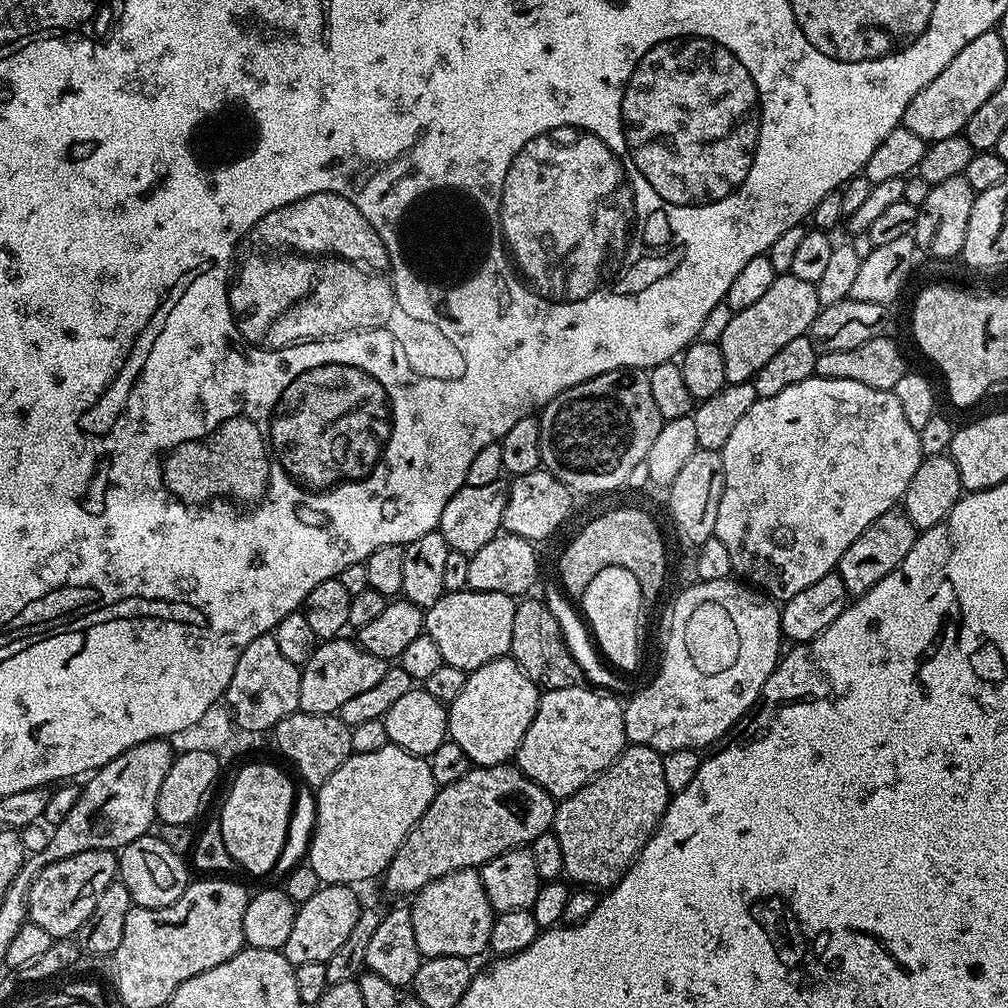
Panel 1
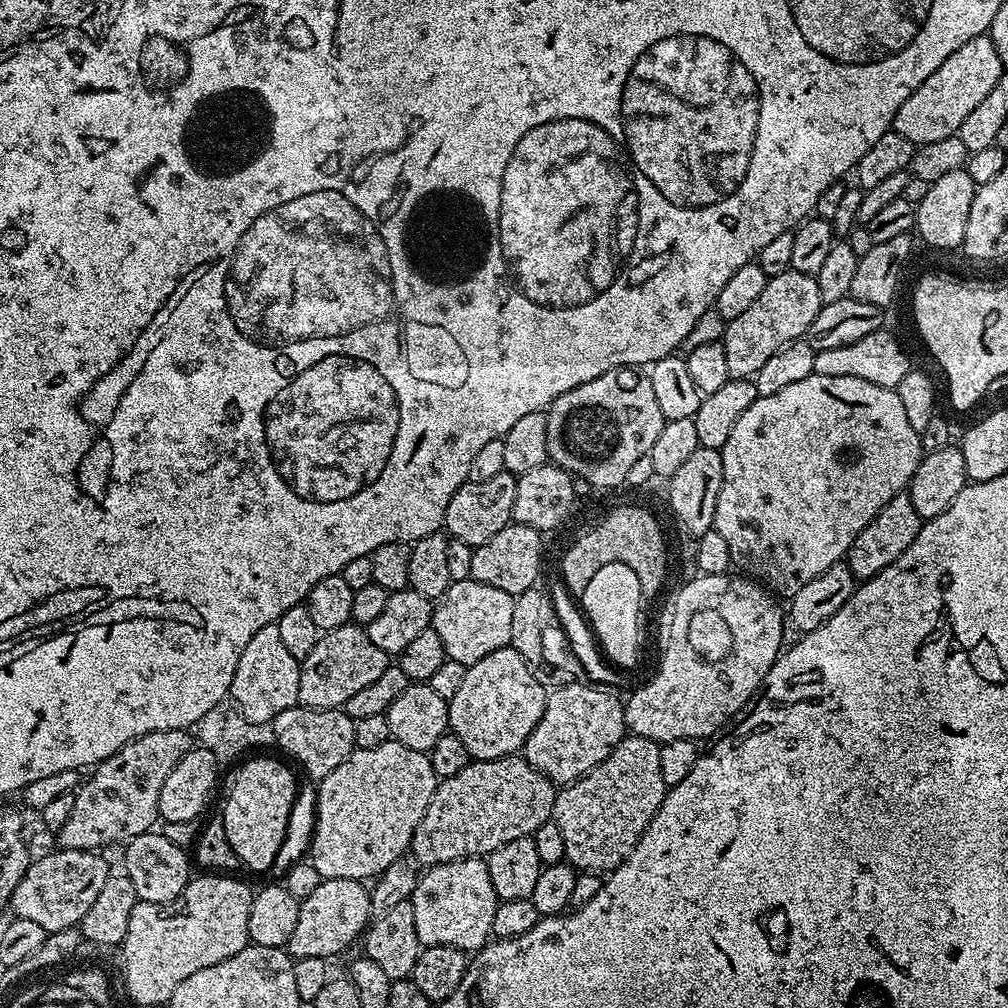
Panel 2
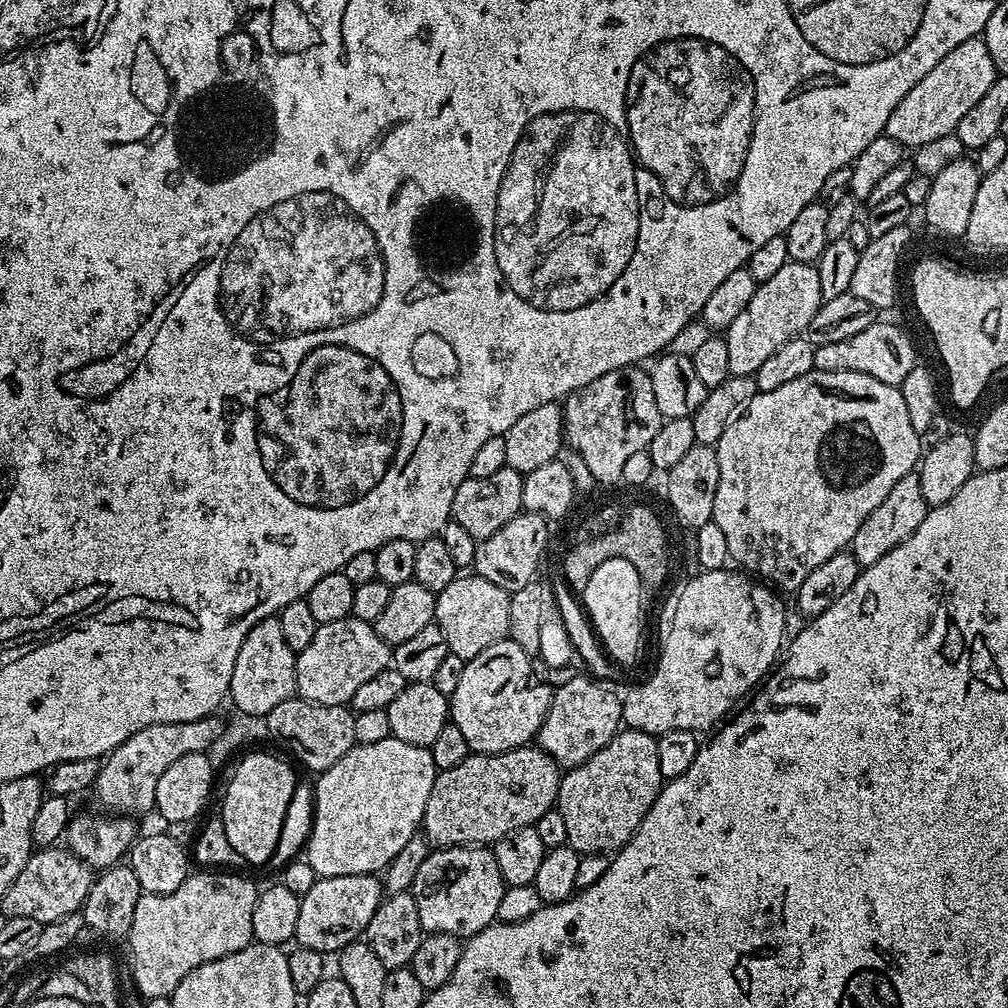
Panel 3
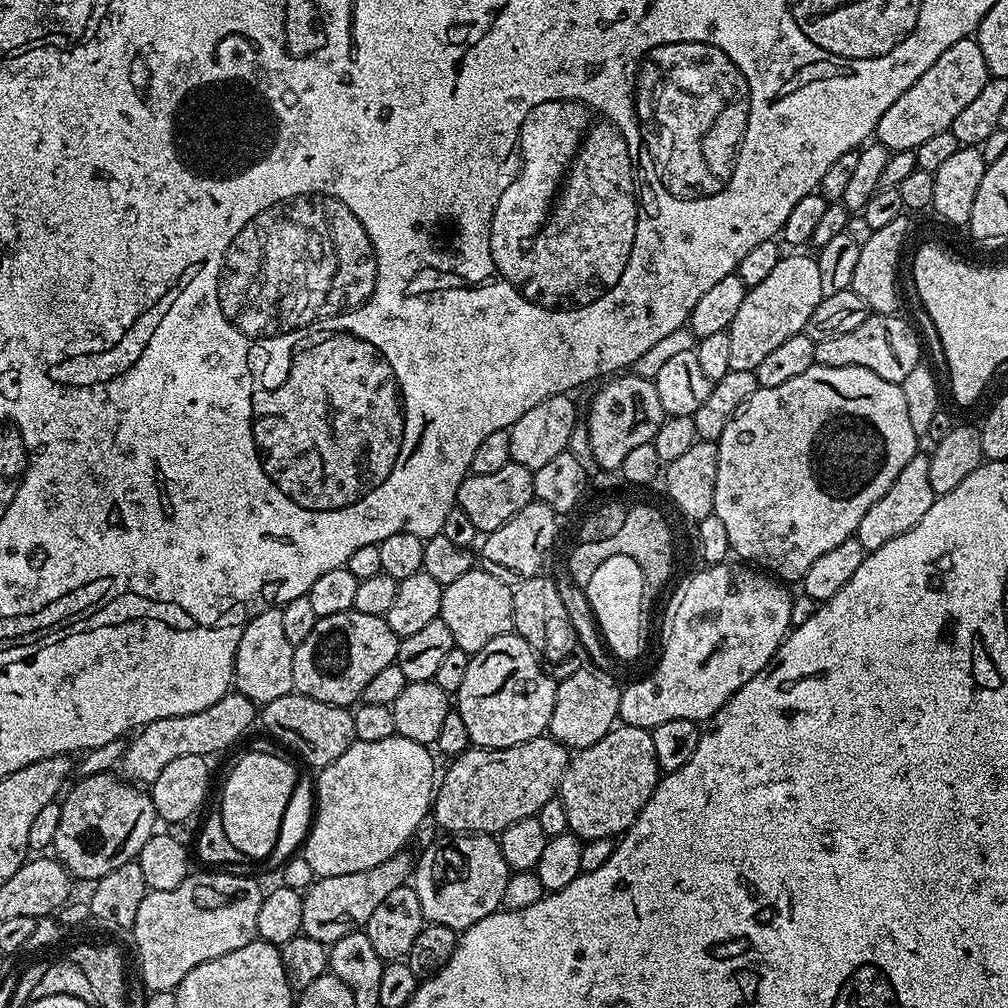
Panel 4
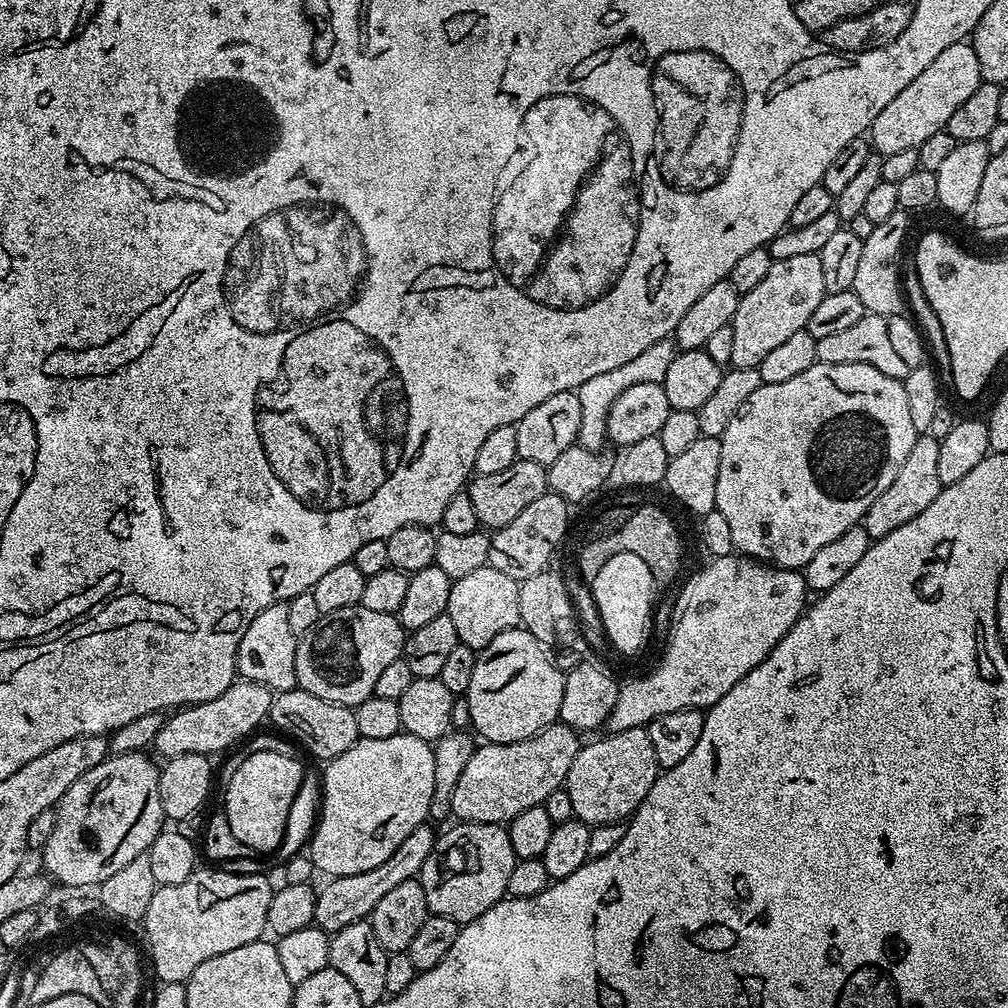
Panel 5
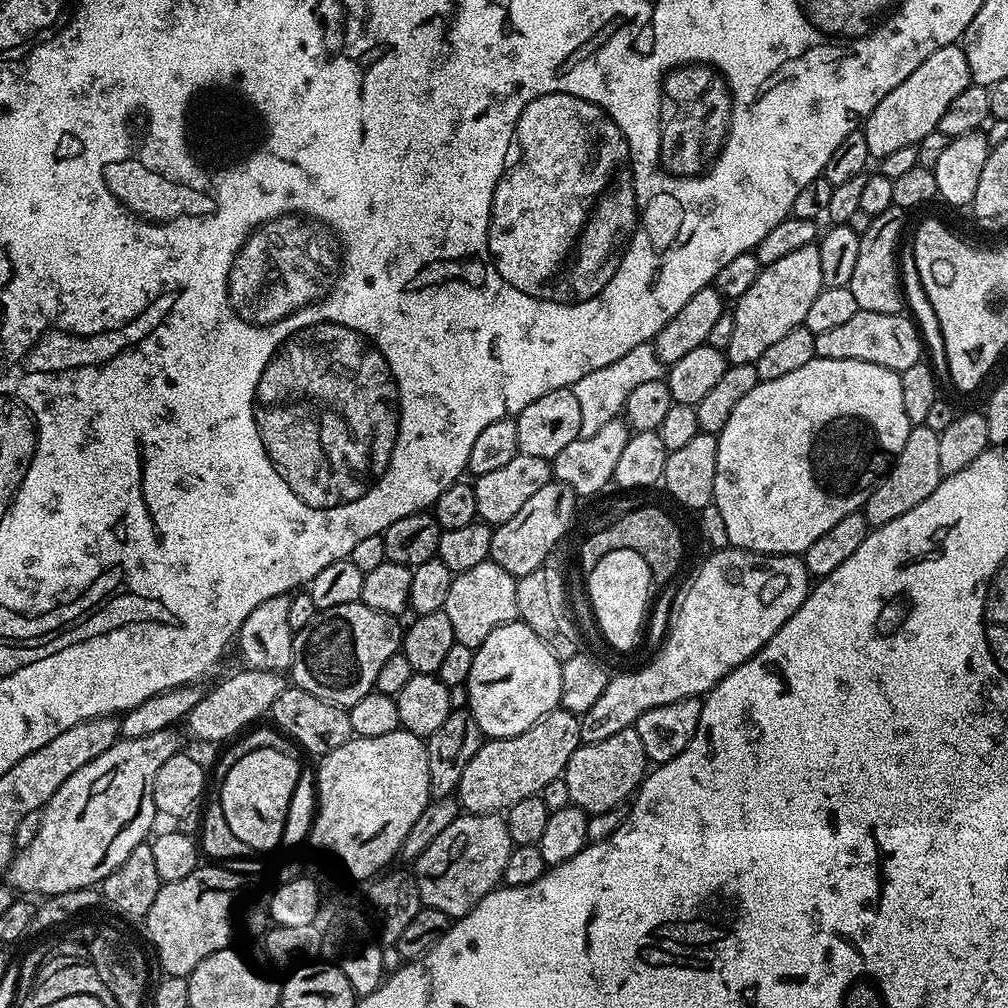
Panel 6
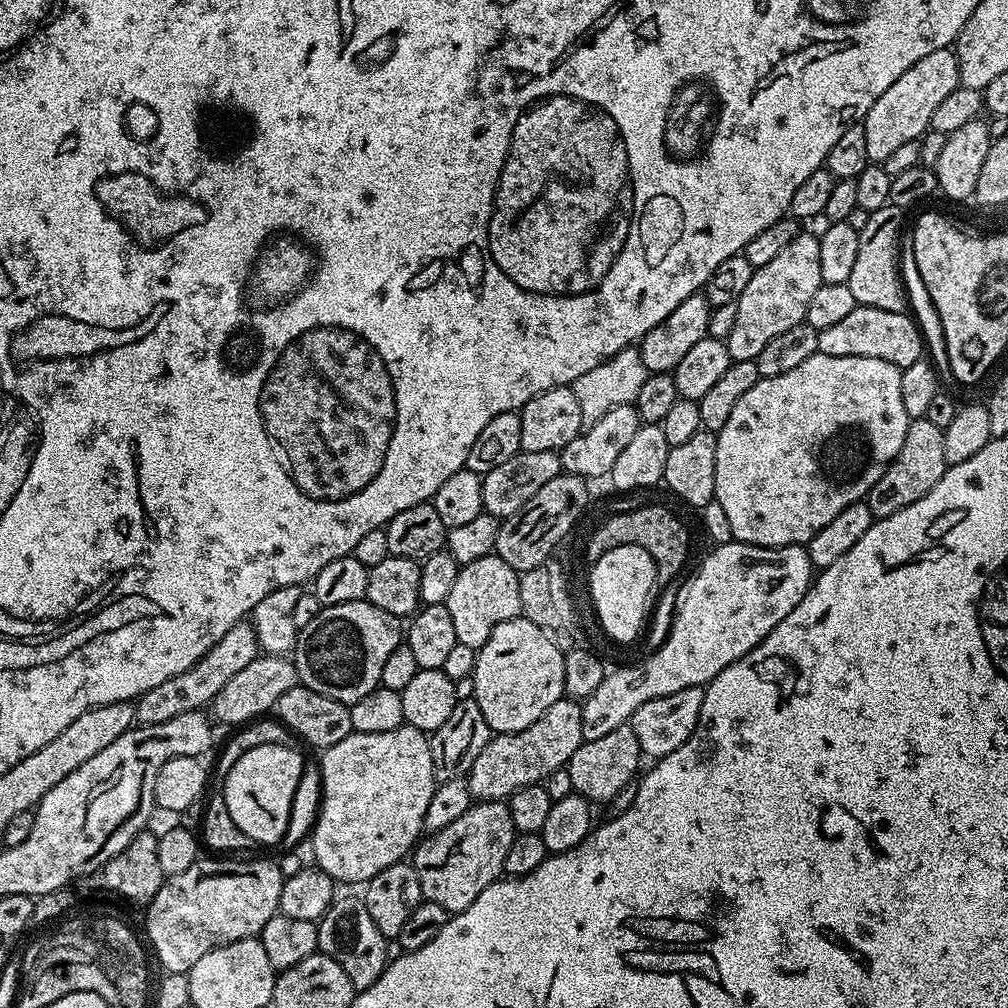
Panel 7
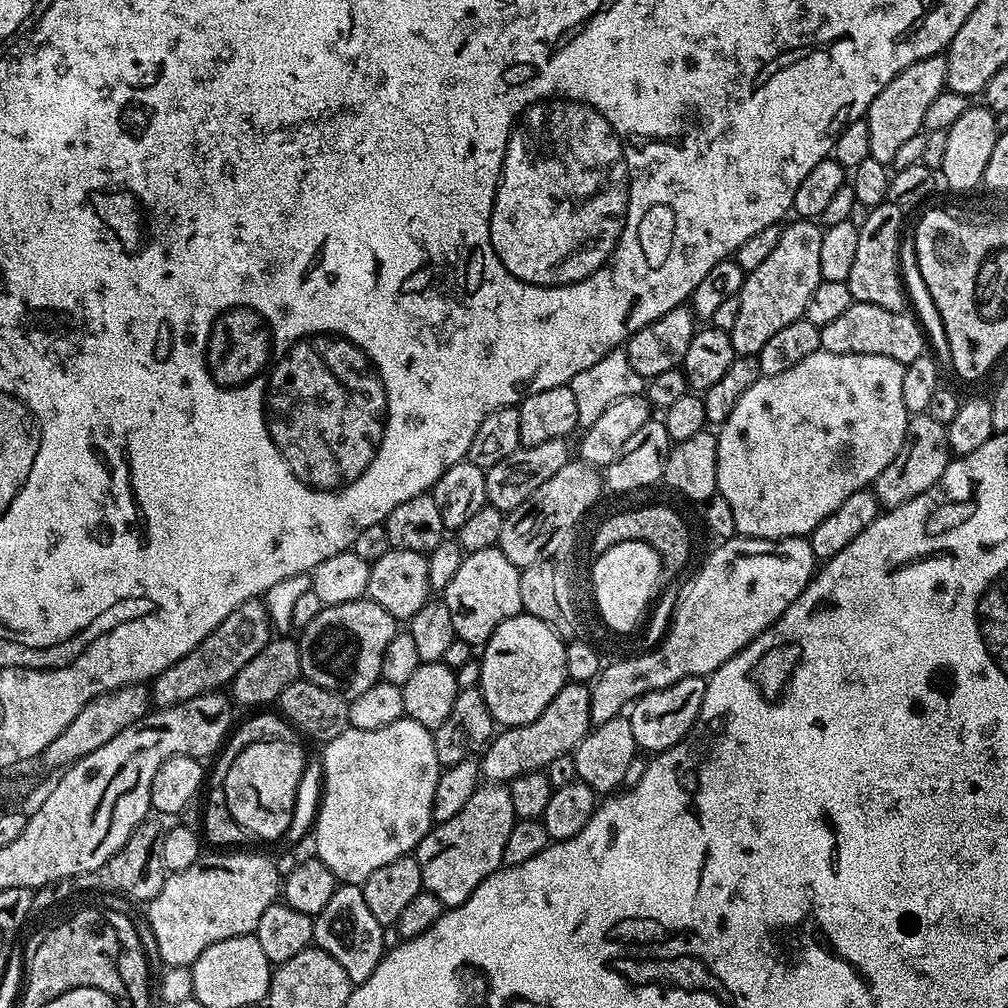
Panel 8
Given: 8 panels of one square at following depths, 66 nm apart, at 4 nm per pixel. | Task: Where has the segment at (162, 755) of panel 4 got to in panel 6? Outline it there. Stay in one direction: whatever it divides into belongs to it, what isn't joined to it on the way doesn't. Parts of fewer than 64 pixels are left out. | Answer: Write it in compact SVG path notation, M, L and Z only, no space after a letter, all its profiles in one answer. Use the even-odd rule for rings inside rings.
M247 666L241 669L241 672L226 677L221 684L214 685L209 692L205 691L200 697L198 706L190 710L186 727L194 739L205 740L208 744L223 745L239 737L249 726L255 725L259 721L256 719L263 712L264 715L271 713L274 698L278 698L278 694L282 694L282 690L286 687L285 677L270 670L254 670Z

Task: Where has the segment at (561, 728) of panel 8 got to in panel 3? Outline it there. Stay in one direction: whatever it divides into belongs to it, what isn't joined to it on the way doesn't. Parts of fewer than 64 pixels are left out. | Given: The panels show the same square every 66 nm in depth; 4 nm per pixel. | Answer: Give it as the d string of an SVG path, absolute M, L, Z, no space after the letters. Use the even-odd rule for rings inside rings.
M538 746L469 754L458 767L437 771L422 832L436 848L491 846L510 830L531 828L542 814L553 811L561 775L560 765Z

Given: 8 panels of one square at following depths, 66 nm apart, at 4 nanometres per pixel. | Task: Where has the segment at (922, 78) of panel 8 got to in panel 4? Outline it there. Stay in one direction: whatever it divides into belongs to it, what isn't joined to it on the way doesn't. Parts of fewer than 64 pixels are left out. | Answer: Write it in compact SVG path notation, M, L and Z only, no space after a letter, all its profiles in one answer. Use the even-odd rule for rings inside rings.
M962 38L954 42L954 46L942 53L938 62L934 62L934 66L930 66L930 70L926 70L926 74L922 74L922 78L918 78L918 82L914 82L898 102L894 102L882 118L878 118L875 139L885 144L889 153L922 146L922 142L934 138L934 134L951 129L954 118L958 118L958 113L981 92L988 79L990 73L986 58L982 58L982 50L975 39Z

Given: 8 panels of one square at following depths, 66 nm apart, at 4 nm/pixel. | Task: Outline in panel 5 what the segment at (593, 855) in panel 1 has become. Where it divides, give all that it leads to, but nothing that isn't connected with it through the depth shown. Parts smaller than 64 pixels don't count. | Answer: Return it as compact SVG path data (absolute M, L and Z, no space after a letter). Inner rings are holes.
M647 727L608 732L601 740L592 740L589 744L587 741L578 750L566 781L573 817L589 826L627 821L646 798L650 786L654 786L661 771L660 763L654 758L654 745L650 742Z

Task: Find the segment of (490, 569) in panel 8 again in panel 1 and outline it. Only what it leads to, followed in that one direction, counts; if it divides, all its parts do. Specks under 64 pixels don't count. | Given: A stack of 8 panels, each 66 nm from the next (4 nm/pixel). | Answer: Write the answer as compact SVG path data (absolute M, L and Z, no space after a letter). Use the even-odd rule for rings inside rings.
M463 588L461 592L445 592L424 614L424 631L438 645L444 663L458 666L463 672L478 670L486 662L507 657L512 650L514 614L517 601L494 590Z

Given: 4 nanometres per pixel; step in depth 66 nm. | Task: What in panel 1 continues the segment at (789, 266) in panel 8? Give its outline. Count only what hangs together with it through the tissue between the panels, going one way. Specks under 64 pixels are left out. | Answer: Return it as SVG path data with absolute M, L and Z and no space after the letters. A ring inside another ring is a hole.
M791 274L777 275L774 286L754 302L754 306L746 306L746 310L733 312L730 326L722 333L718 341L722 350L724 378L729 384L749 383L782 350L782 346L794 342L794 338L805 335L816 321L821 310L816 286L810 282L802 282L802 278Z

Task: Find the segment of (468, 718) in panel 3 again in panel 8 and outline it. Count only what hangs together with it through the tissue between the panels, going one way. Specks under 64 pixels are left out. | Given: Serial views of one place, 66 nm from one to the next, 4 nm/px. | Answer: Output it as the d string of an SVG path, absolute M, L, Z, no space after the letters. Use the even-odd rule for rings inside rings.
M527 614L506 618L483 645L482 652L479 689L495 723L504 728L534 722L568 680L565 641L542 618Z

